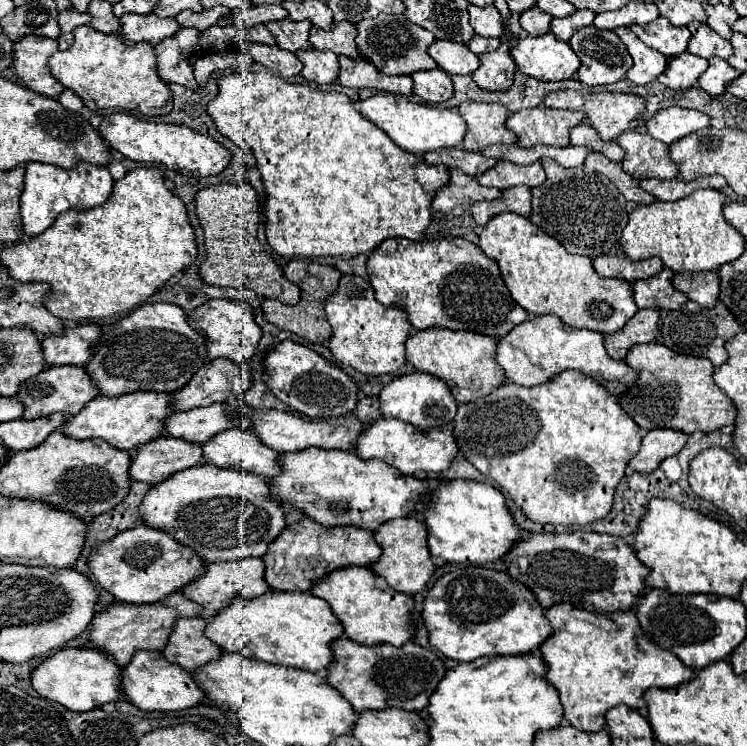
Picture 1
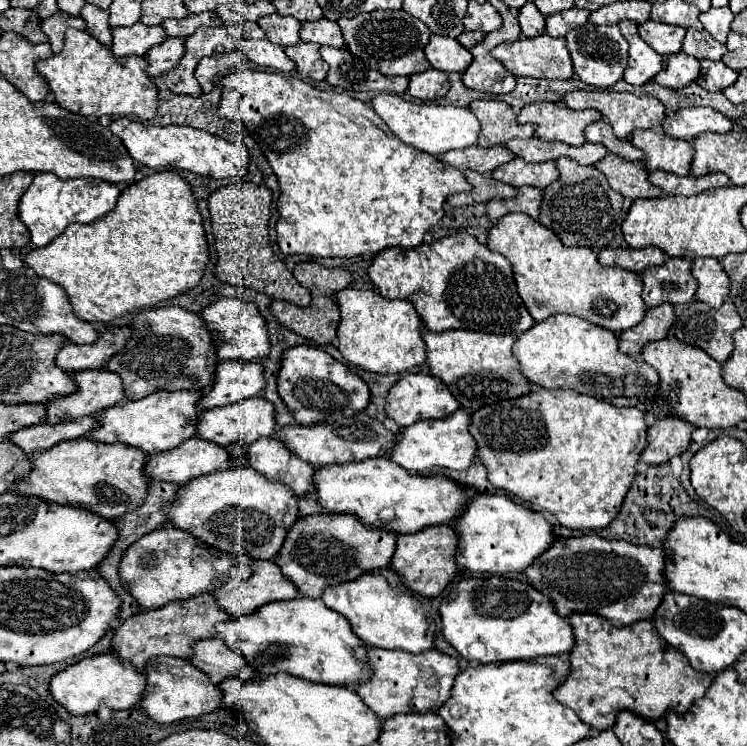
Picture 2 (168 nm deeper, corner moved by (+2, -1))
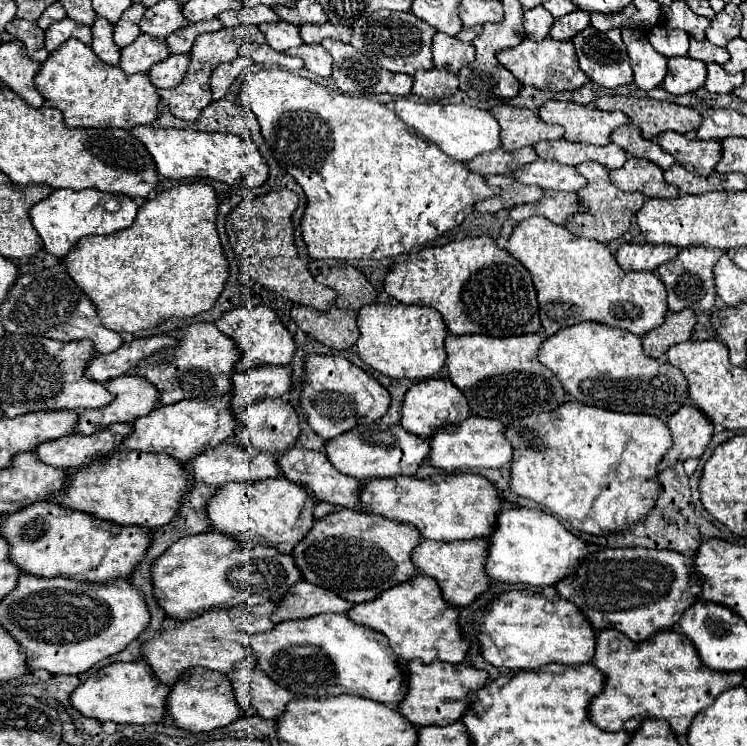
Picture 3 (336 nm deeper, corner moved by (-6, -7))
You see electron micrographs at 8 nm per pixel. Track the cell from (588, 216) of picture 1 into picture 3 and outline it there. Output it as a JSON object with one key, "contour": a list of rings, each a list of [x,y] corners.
{"contour":[[[583,162],[583,164],[577,166],[577,172],[587,178],[587,186],[577,192],[579,200],[587,206],[587,212],[573,216],[571,220],[565,222],[565,226],[577,236],[593,238],[597,242],[609,242],[609,240],[623,236],[631,226],[631,218],[643,206],[645,196],[641,192],[629,192],[627,194],[627,192],[615,188],[609,180],[609,170],[599,162]]]}

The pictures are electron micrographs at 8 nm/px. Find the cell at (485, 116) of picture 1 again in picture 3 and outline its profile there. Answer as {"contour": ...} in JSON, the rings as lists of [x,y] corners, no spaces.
{"contour":[[[499,104],[491,108],[493,116],[501,124],[501,148],[519,150],[523,146],[533,146],[541,140],[561,140],[563,126],[545,124],[537,112],[527,108],[517,108],[509,104]]]}

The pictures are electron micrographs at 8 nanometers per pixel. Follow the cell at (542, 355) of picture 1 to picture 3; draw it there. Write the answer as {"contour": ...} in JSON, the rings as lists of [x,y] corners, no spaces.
{"contour":[[[583,322],[545,338],[539,360],[551,368],[577,402],[615,412],[671,416],[689,404],[687,378],[679,368],[643,352],[641,336],[599,322]]]}

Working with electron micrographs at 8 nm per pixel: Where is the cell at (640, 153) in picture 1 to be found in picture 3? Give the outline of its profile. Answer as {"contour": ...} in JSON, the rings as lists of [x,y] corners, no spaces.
{"contour":[[[665,132],[659,136],[659,146],[665,148],[681,166],[697,176],[709,176],[715,172],[715,164],[721,158],[721,142],[717,140],[699,140],[695,136]]]}

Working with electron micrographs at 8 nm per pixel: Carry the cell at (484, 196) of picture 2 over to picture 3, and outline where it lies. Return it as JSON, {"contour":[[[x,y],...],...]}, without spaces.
{"contour":[[[489,176],[487,182],[501,188],[501,200],[503,200],[505,208],[519,206],[519,204],[525,204],[525,202],[537,202],[543,196],[543,188],[523,186],[517,180],[511,180],[509,176]]]}

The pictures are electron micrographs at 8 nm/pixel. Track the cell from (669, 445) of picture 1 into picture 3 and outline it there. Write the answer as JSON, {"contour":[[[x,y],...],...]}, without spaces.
{"contour":[[[683,406],[669,418],[669,430],[673,434],[673,448],[665,454],[663,462],[669,466],[685,462],[687,458],[699,458],[713,436],[713,424],[695,406]]]}

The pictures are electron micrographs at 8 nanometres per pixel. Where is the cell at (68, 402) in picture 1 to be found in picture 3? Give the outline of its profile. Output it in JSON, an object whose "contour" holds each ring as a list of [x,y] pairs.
{"contour":[[[119,376],[109,380],[105,386],[109,392],[113,392],[115,400],[99,410],[83,410],[77,422],[79,434],[95,434],[99,428],[115,422],[133,424],[159,404],[157,388],[147,384],[147,380],[141,376]]]}

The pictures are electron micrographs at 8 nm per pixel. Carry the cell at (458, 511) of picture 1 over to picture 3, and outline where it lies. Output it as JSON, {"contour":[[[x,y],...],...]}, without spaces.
{"contour":[[[515,508],[503,510],[497,516],[495,532],[489,538],[489,556],[485,568],[493,582],[545,588],[567,578],[567,574],[573,574],[587,554],[587,544],[571,534],[551,514],[537,508]]]}

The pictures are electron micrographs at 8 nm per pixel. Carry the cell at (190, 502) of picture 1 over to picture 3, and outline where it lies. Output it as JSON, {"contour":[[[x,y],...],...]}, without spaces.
{"contour":[[[283,476],[259,484],[231,482],[223,486],[217,496],[211,498],[207,504],[207,514],[215,530],[237,540],[253,540],[275,546],[285,554],[293,552],[295,544],[303,540],[303,536],[307,536],[307,532],[313,528],[313,510],[315,502],[307,494],[307,490]]]}

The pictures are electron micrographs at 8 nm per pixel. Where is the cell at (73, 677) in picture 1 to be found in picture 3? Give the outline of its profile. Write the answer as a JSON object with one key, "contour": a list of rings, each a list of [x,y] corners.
{"contour":[[[145,660],[117,662],[101,668],[101,672],[89,676],[85,684],[77,686],[71,694],[71,704],[79,708],[83,716],[117,722],[117,724],[157,724],[165,718],[165,700],[171,688],[157,680],[155,672]]]}

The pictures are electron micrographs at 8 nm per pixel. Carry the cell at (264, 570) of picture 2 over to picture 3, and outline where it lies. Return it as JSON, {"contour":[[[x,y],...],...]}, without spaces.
{"contour":[[[301,580],[283,596],[283,600],[279,602],[279,610],[271,616],[271,620],[279,624],[283,620],[301,620],[325,612],[347,614],[353,606],[355,604],[349,604],[341,596],[335,596],[331,590]]]}

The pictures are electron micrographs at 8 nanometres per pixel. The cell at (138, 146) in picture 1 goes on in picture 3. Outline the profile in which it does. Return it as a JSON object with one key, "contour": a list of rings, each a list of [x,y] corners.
{"contour":[[[135,126],[131,130],[139,138],[149,154],[153,156],[161,176],[171,180],[191,180],[191,178],[213,178],[229,186],[261,186],[269,178],[269,166],[261,156],[257,144],[251,138],[241,138],[237,134],[209,134],[197,130],[175,130],[175,128],[153,128]]]}

